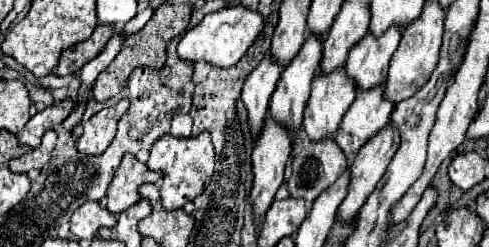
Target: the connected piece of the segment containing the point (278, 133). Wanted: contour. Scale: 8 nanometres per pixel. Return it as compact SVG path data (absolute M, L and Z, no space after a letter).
M268 115L264 121L264 129L260 133L260 139L256 141L256 147L252 151L254 181L252 181L252 191L250 191L250 203L252 203L252 211L254 211L256 219L262 219L266 215L266 211L270 209L274 195L284 181L284 167L286 167L286 161L290 159L290 153L292 153L292 143L290 143L286 129Z

